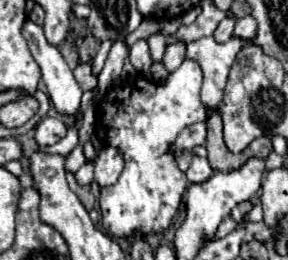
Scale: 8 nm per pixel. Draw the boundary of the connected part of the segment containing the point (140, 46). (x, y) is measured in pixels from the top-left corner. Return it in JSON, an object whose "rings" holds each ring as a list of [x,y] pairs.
{"rings":[[[144,39],[136,41],[136,43],[130,47],[130,63],[132,63],[132,67],[134,67],[138,73],[148,73],[148,71],[150,71],[152,57],[150,57],[148,43],[146,43]]]}

